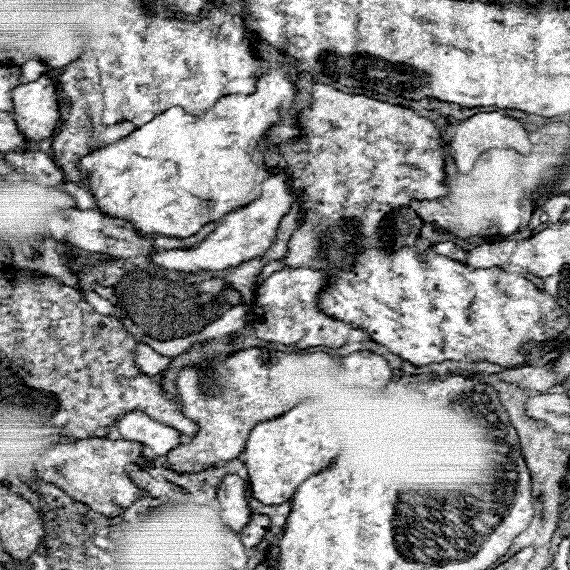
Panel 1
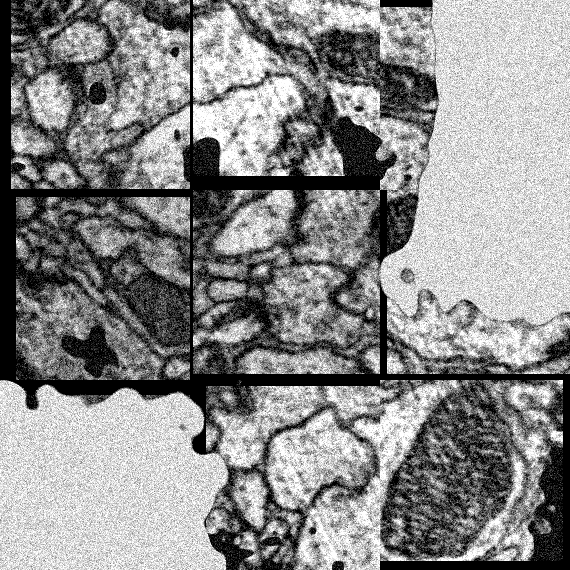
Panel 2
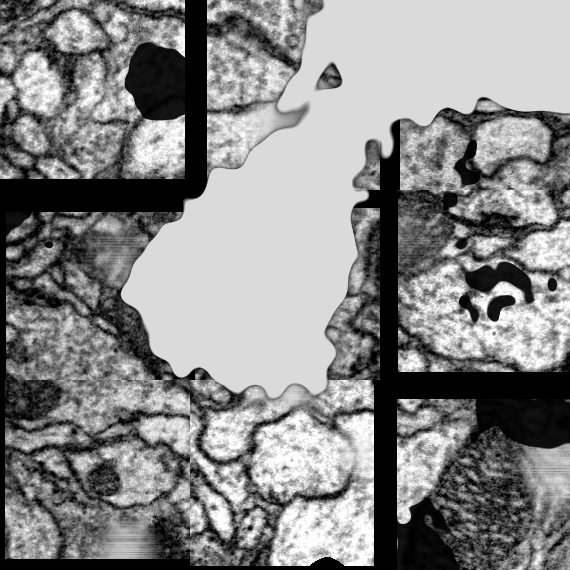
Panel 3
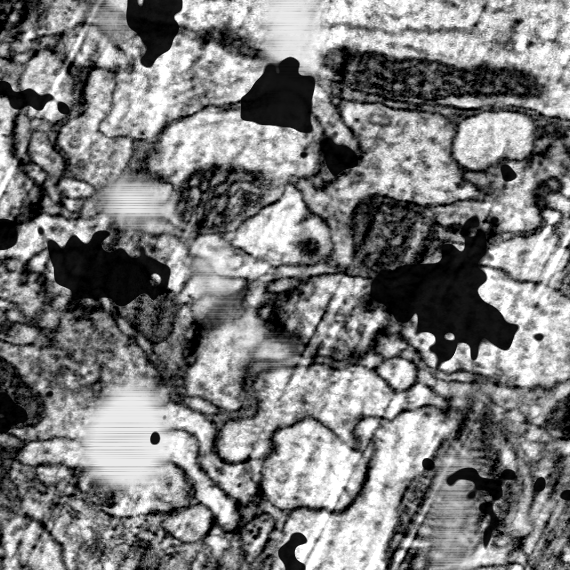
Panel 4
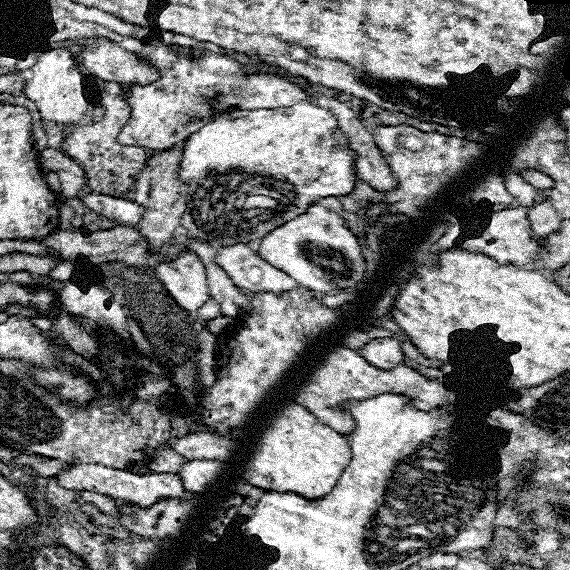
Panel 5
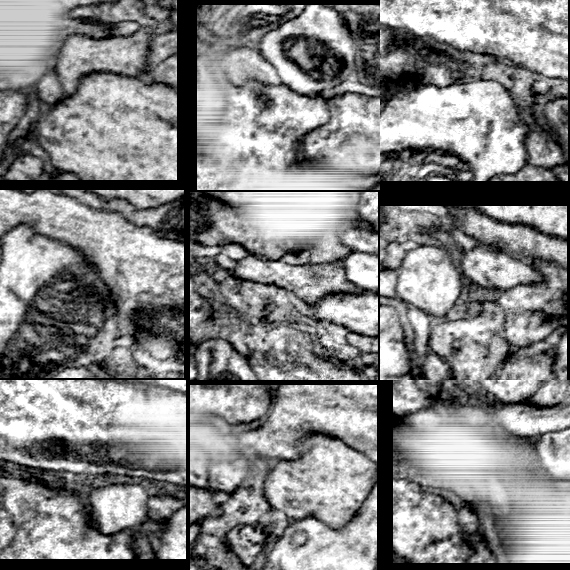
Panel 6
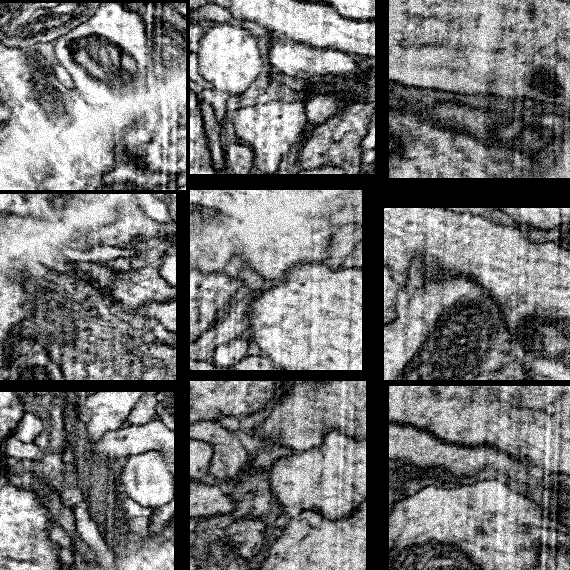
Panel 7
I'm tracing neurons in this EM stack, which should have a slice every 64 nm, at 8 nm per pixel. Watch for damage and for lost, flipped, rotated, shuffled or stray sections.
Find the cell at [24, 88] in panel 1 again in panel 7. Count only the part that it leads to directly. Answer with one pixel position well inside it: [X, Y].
[229, 56]

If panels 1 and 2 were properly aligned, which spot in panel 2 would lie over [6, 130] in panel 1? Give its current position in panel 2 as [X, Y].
[16, 128]

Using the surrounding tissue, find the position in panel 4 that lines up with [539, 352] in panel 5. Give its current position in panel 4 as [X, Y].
[551, 361]

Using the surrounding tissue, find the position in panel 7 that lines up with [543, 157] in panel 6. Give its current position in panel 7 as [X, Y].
[544, 556]

